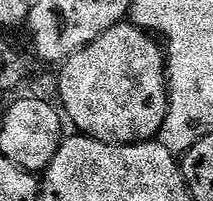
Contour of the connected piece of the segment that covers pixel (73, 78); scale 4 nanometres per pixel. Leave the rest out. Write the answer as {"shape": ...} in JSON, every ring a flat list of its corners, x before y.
{"shape":[[132,21,117,23,107,29,107,33,95,37,91,45,79,49,70,59,60,64,59,71,59,100,61,99,62,103,60,106,68,122,70,119,80,134,118,145,148,143,154,137,160,136,161,126,169,108,165,53,162,44,145,28,137,27]]}

